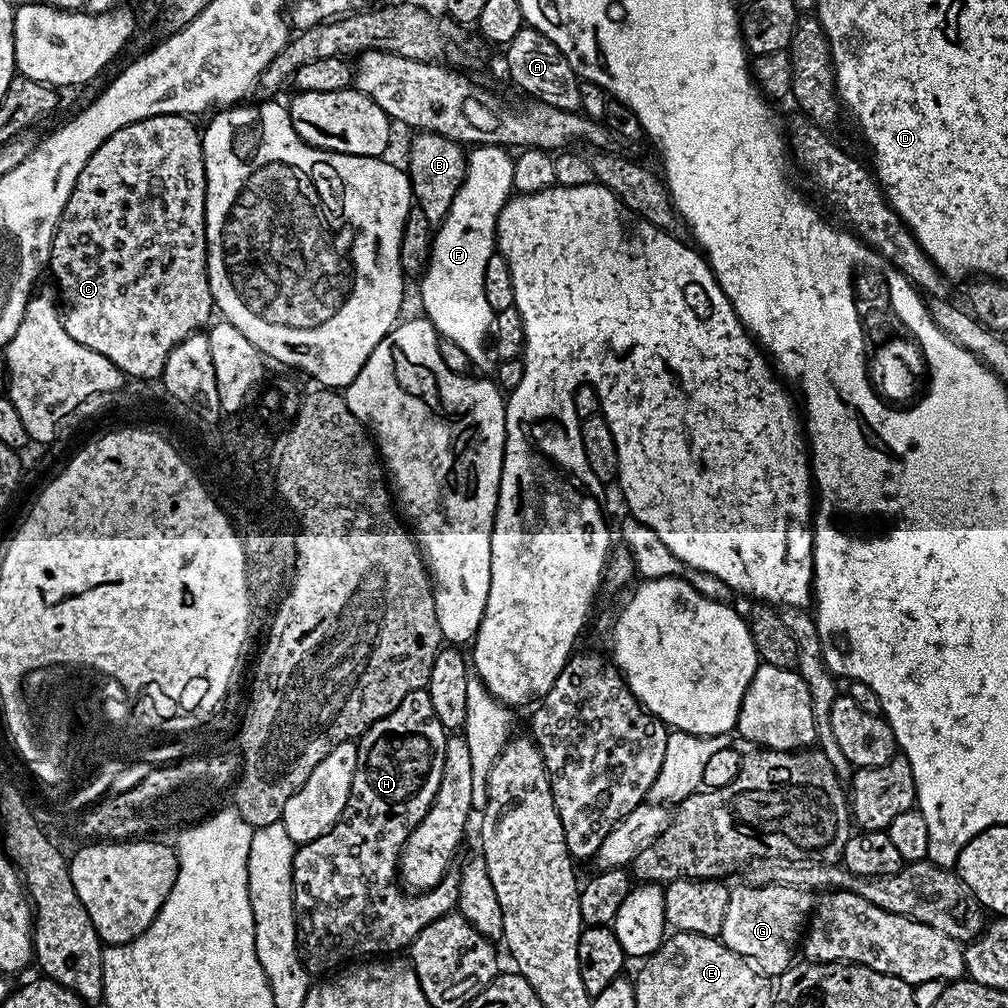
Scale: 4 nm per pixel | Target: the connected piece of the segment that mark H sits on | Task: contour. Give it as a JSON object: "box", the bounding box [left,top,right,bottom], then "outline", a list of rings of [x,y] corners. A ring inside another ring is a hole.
{"box":[292,690,460,974],"outline":[[[426,690],[408,692],[398,707],[386,714],[386,718],[374,721],[359,737],[358,766],[347,806],[330,831],[314,838],[314,842],[299,845],[294,854],[292,900],[296,903],[300,959],[309,973],[328,974],[345,962],[399,953],[396,951],[412,945],[414,938],[422,934],[430,922],[457,907],[460,886],[455,875],[445,876],[441,884],[428,892],[415,894],[406,894],[397,883],[400,852],[418,822],[426,818],[438,794],[447,741],[446,730],[442,722],[438,722],[438,714],[434,714],[434,706]]]}

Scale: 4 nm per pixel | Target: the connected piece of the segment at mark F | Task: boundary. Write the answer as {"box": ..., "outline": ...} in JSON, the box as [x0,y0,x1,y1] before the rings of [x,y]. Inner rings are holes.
{"box":[420,144,513,366],"outline":[[[495,144],[476,146],[467,153],[468,169],[464,181],[454,194],[450,210],[445,214],[434,232],[432,254],[427,268],[424,270],[420,284],[420,304],[423,315],[435,326],[437,333],[443,339],[452,340],[459,349],[469,355],[471,363],[478,366],[490,360],[490,352],[484,349],[484,339],[489,339],[494,328],[494,313],[490,302],[486,302],[486,290],[482,290],[482,274],[486,274],[486,262],[494,254],[496,248],[496,223],[498,214],[503,210],[505,202],[513,195],[512,175],[513,157],[509,149]]]}

